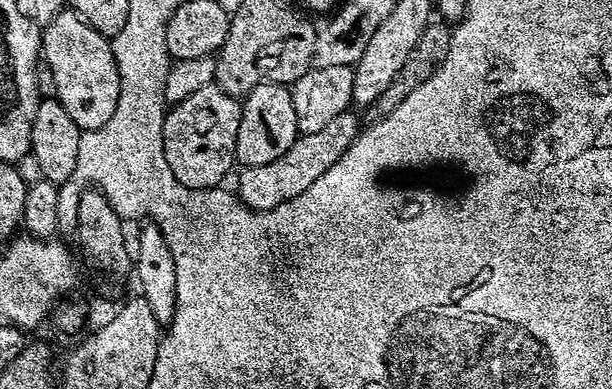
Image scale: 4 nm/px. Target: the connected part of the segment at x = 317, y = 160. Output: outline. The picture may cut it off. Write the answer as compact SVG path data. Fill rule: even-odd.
M346 110L340 113L332 122L320 129L320 133L308 133L299 135L297 141L284 153L284 157L276 157L276 161L271 161L268 165L256 165L255 167L242 167L237 172L238 187L236 194L238 201L245 207L251 207L253 211L267 211L276 209L276 205L284 205L284 201L292 201L292 197L300 197L304 189L309 189L320 177L326 173L352 146L354 140L358 138L360 124L353 115L353 110Z

